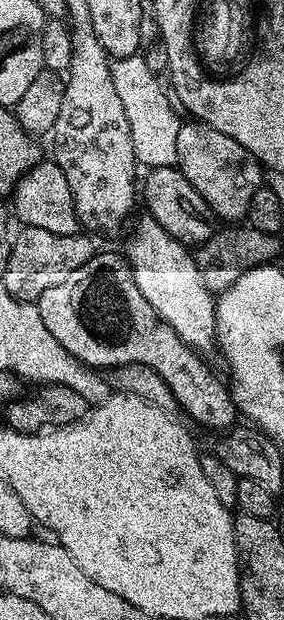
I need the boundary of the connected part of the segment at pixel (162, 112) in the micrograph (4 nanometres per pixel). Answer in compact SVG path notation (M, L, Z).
M140 53L122 57L111 64L114 93L126 109L126 121L130 121L130 137L134 141L137 164L145 168L174 167L178 153L178 129L182 119L176 115L168 100L169 92L160 84L161 78L149 70Z

